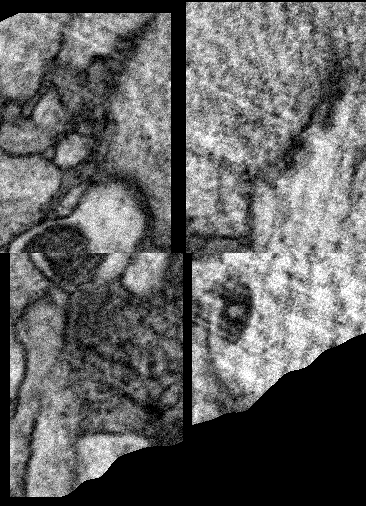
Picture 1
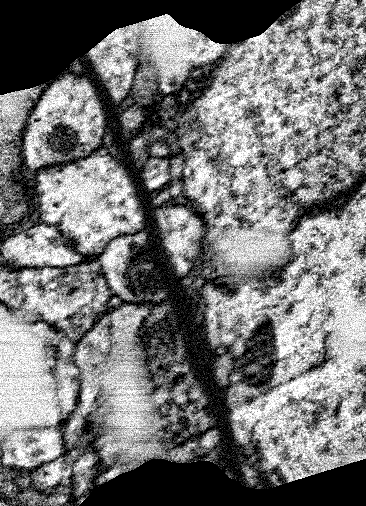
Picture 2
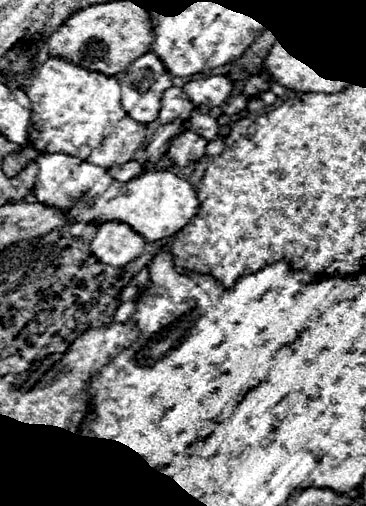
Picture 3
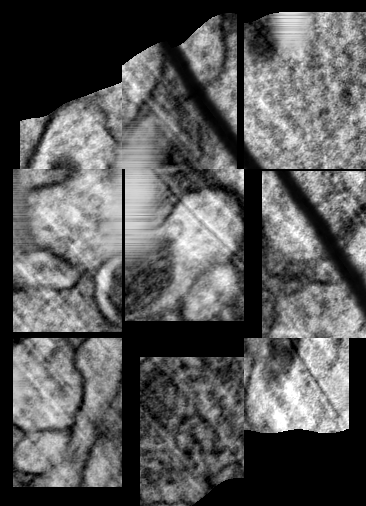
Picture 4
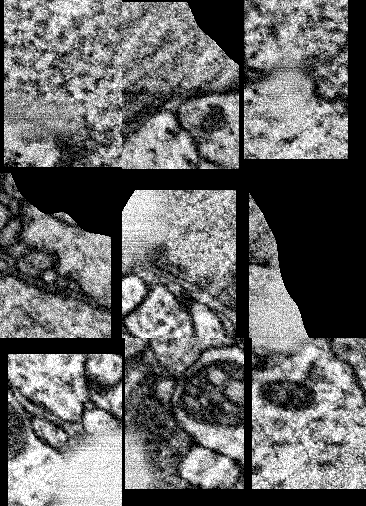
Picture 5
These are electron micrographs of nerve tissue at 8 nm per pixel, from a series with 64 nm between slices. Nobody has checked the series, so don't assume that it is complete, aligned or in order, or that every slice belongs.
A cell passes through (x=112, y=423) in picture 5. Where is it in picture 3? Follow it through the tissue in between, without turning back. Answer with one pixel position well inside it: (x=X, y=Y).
(x=186, y=148)

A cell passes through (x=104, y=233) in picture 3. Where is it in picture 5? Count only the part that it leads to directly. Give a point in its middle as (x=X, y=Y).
(x=210, y=471)

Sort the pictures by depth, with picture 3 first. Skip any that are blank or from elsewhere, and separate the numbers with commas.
3, 2, 4, 1, 5

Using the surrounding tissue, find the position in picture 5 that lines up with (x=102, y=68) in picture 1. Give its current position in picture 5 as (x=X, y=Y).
(x=44, y=261)

